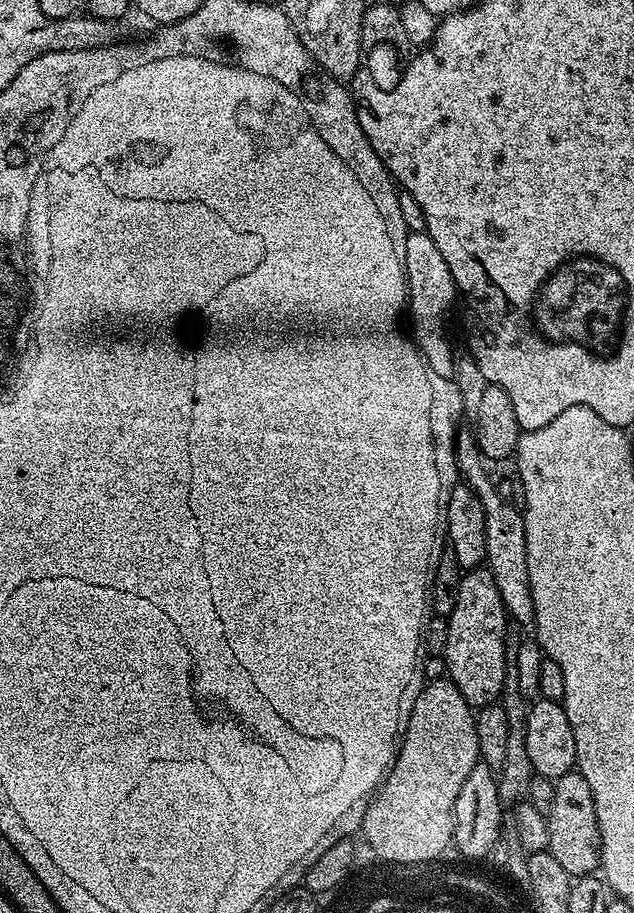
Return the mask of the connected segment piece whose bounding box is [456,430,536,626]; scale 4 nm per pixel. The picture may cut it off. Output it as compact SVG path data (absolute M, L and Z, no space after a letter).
M457 431L456 434L456 470L463 483L478 494L486 514L486 567L494 574L494 582L498 582L498 594L502 594L504 610L517 625L531 625L536 619L534 614L534 598L530 590L530 570L526 566L526 526L524 514L519 507L507 504L500 497L494 481L488 477L484 455L476 441L475 431Z

